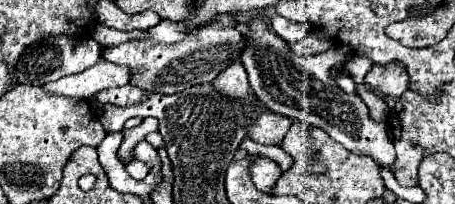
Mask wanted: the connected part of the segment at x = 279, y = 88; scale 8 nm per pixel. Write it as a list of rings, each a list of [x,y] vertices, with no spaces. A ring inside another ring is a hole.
[[[250,19],[246,33],[246,49],[242,53],[242,65],[248,73],[250,87],[258,101],[272,113],[302,121],[310,127],[324,129],[334,141],[356,155],[372,157],[378,167],[390,167],[396,161],[392,131],[386,121],[374,121],[368,113],[366,103],[354,93],[338,93],[336,81],[330,77],[330,69],[336,63],[348,61],[351,50],[345,45],[330,47],[326,53],[312,57],[298,57],[290,51],[288,43],[282,41],[262,19]]]

